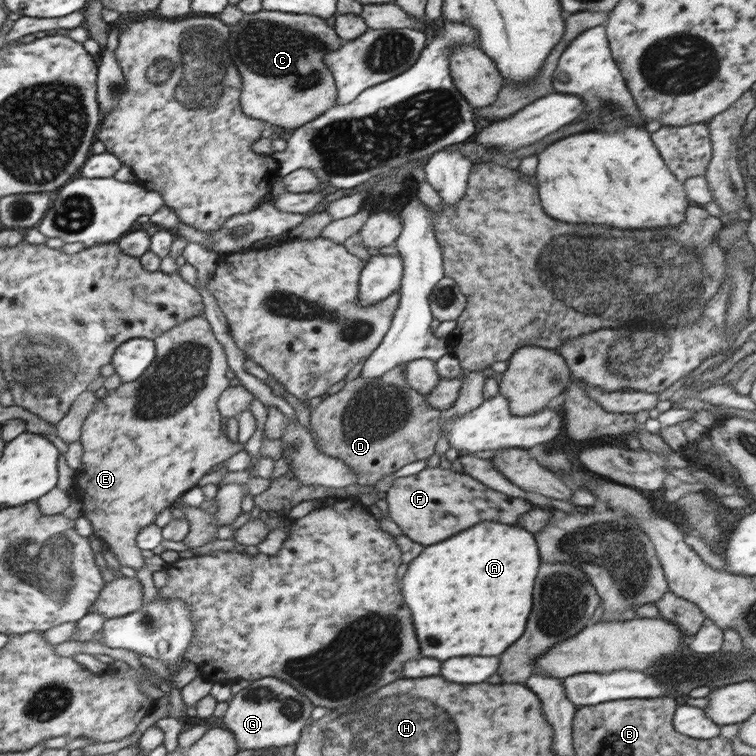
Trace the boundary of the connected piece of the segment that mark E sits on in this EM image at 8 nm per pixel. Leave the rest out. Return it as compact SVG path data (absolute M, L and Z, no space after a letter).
M194 316L169 328L156 338L157 358L137 380L122 383L97 399L95 409L82 428L81 442L85 454L75 473L82 501L82 515L92 524L93 534L102 539L120 565L134 571L145 568L144 551L137 546L137 536L143 528L157 521L157 514L165 510L175 498L195 486L195 482L218 462L225 461L243 449L243 444L231 442L221 432L221 417L216 403L229 387L225 377L228 366L223 347L215 339L203 316Z

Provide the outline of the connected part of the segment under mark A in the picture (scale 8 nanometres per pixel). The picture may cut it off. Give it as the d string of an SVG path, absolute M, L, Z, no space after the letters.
M482 521L445 540L424 547L421 554L409 562L405 576L401 580L401 596L405 596L405 604L409 604L409 612L413 612L413 624L417 624L417 640L421 640L421 656L433 656L437 660L447 660L449 656L499 656L509 644L513 644L523 634L525 620L531 612L531 604L533 604L531 590L533 590L535 574L539 570L537 548L538 546L533 542L533 534L528 530L491 521Z

